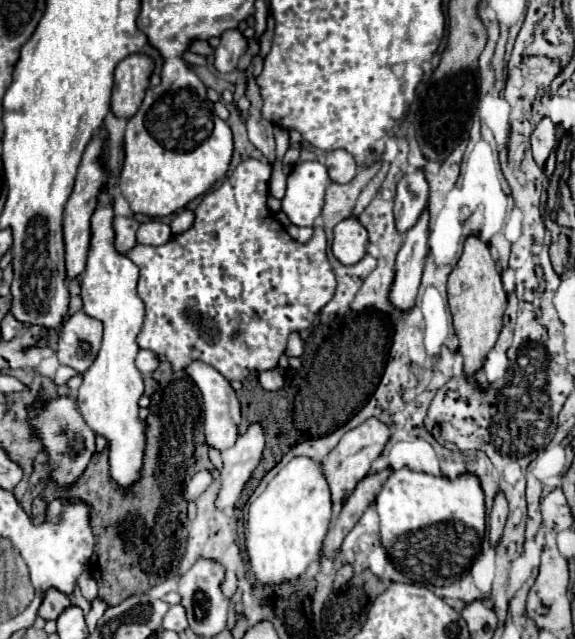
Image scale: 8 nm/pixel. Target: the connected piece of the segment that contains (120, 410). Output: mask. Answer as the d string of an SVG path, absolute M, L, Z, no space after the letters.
M104 192L98 200L98 208L92 216L92 246L84 270L82 280L82 300L84 312L94 316L104 326L104 340L102 348L94 360L94 364L84 372L82 386L78 390L78 406L84 414L88 426L102 438L106 438L108 446L108 464L110 464L110 480L114 482L116 490L124 498L132 498L132 486L142 480L142 466L144 466L144 448L146 424L138 418L138 400L144 394L142 374L136 370L134 360L138 354L136 336L142 328L144 318L144 304L136 294L138 282L138 268L130 258L118 254L114 248L114 234L112 234L112 198Z

